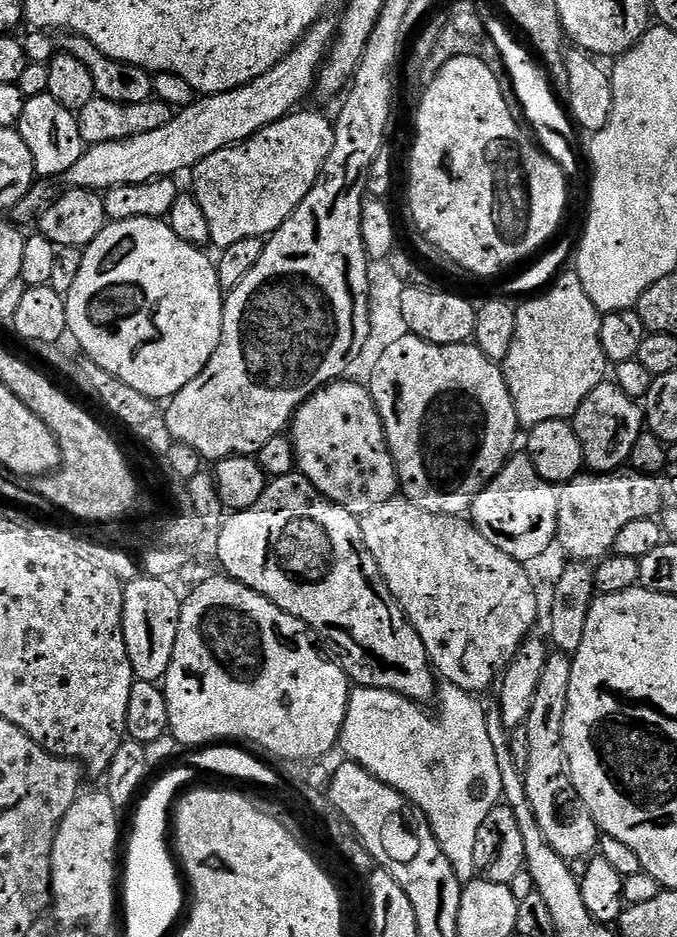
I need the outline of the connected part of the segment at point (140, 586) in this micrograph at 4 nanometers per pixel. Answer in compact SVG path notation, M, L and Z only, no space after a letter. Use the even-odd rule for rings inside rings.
M140 575L137 580L127 581L124 585L124 641L126 642L126 650L130 658L130 666L132 667L132 675L137 680L145 680L151 684L163 681L164 675L168 672L170 662L174 658L174 642L178 638L178 626L180 625L180 605L181 597L176 597L176 592L171 588L167 579L156 580L152 576Z

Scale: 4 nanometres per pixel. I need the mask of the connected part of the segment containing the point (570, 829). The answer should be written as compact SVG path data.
M553 651L549 655L538 690L534 690L534 706L530 706L528 715L526 731L530 734L530 758L524 771L524 785L530 806L534 806L534 818L538 818L542 834L546 834L546 842L550 842L556 853L567 861L591 857L597 851L602 835L596 820L572 785L572 775L568 772L562 726L570 694L571 669L572 656L569 653Z

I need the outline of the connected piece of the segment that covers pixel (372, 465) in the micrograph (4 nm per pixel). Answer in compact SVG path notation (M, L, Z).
M341 378L315 392L306 403L300 405L292 417L290 439L296 452L296 468L318 491L338 506L350 510L357 518L370 514L374 506L397 499L398 481L394 458L388 449L388 439L382 426L382 418L376 409L371 391L349 378Z

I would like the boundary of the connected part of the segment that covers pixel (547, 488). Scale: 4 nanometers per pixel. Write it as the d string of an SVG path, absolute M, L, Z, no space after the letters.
M513 454L502 470L474 498L470 509L471 523L476 525L486 542L494 542L502 554L521 562L536 560L556 544L559 491L543 480L526 454Z

